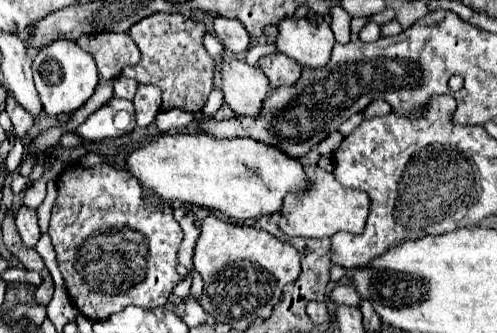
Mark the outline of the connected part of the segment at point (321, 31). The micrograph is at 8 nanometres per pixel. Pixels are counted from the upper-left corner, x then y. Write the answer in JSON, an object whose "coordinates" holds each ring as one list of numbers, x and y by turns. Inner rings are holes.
{"coordinates":[[291,16,291,18,283,18,277,24,277,30,279,30,279,34,275,38,277,52,293,58,303,68,305,66,321,68,321,66,325,66,329,62,335,38,333,38,333,32,331,32,331,28,329,28,329,24,325,20,317,22,317,20,311,20,311,18,293,18]]}

